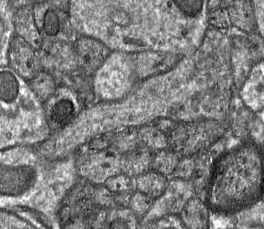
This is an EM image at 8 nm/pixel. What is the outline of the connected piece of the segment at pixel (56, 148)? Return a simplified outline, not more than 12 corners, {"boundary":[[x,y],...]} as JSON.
{"boundary":[[231,26],[83,108],[34,147],[46,160],[98,135],[154,124],[225,121],[233,96]]}

